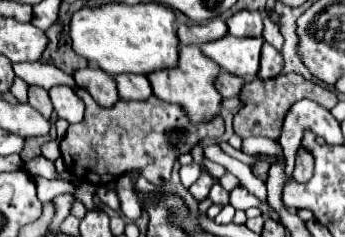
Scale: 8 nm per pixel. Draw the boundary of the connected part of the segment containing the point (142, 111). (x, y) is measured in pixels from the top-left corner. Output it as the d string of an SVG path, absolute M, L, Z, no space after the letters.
M73 87L85 103L85 119L77 125L69 125L67 135L61 141L61 157L65 169L79 181L95 187L117 181L123 173L137 171L155 187L163 187L171 179L171 167L179 155L189 153L201 141L219 139L225 131L221 113L211 123L191 123L183 107L163 103L151 95L145 101L119 99L113 107L99 107L93 97Z

